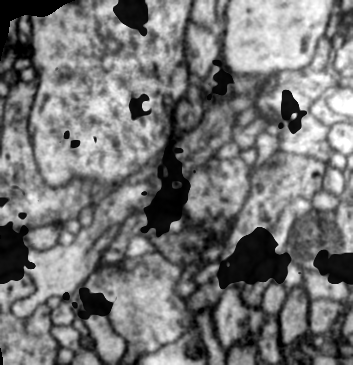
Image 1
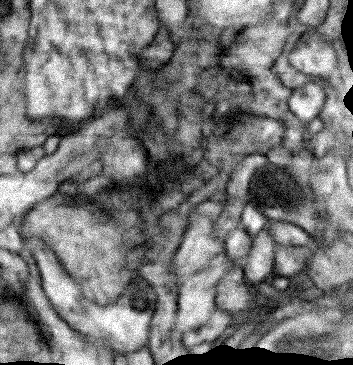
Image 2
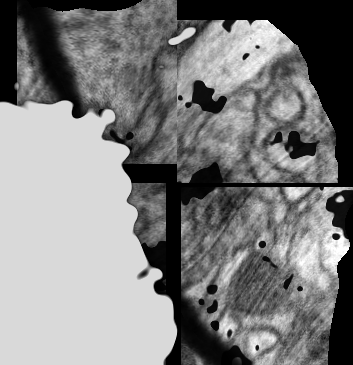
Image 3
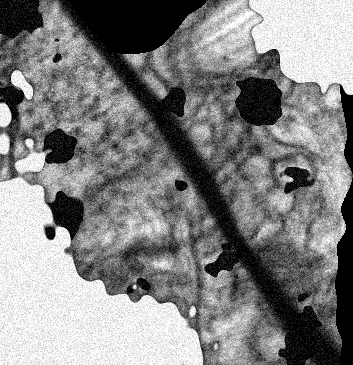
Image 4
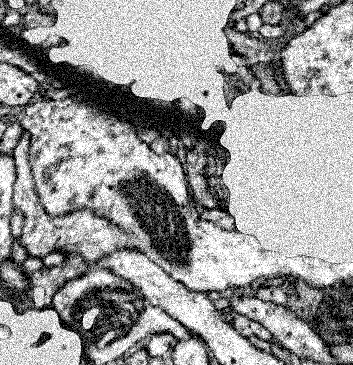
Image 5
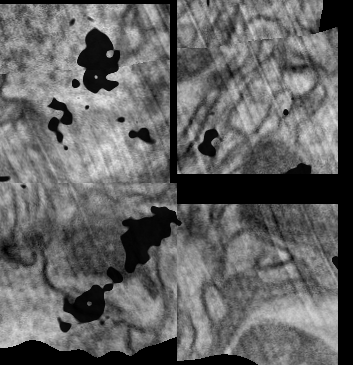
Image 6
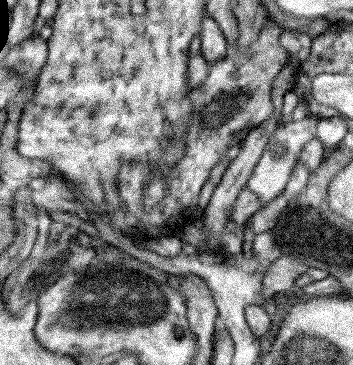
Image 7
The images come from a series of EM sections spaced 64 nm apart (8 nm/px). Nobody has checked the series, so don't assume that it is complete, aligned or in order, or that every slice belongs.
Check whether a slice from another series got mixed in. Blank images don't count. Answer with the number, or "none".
5

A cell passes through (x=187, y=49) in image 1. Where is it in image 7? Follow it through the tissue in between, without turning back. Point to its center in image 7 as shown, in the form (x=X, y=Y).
(x=215, y=46)

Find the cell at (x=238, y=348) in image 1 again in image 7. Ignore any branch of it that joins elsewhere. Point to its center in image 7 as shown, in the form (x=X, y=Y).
(x=234, y=279)

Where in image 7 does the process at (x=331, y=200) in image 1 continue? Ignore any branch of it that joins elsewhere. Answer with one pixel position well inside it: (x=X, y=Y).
(x=300, y=177)

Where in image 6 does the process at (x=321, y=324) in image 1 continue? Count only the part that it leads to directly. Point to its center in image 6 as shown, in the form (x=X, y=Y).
(x=287, y=272)

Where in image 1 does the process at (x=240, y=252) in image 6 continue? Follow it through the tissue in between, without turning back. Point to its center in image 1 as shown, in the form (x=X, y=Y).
(x=293, y=317)

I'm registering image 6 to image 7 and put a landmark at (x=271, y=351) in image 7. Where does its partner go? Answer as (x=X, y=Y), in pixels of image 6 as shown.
(x=231, y=340)

